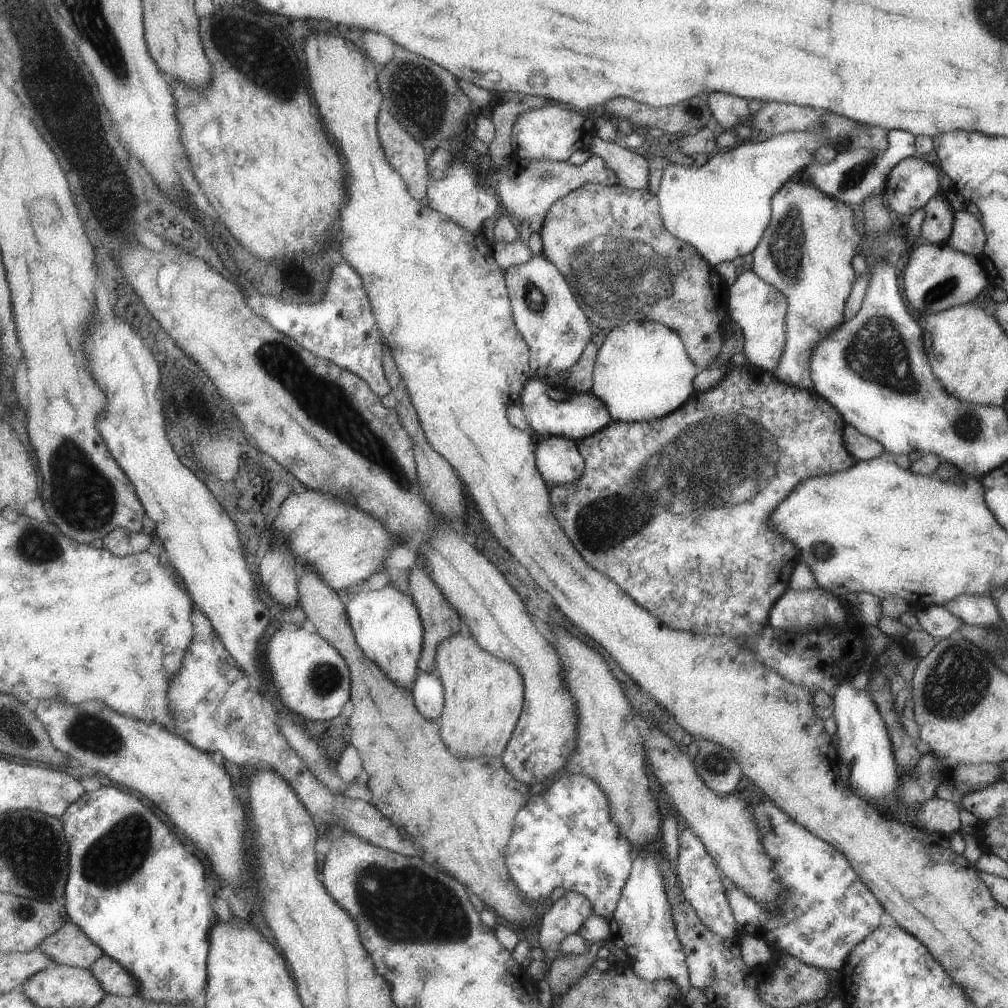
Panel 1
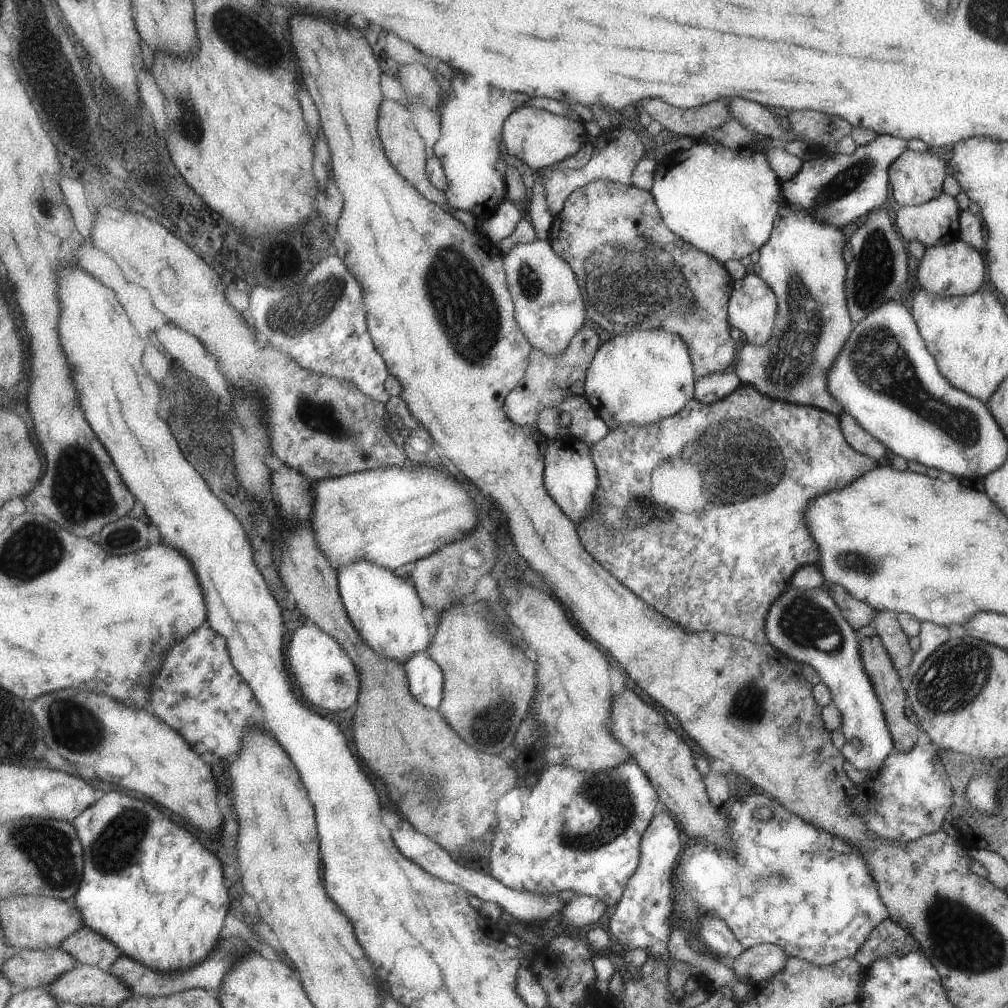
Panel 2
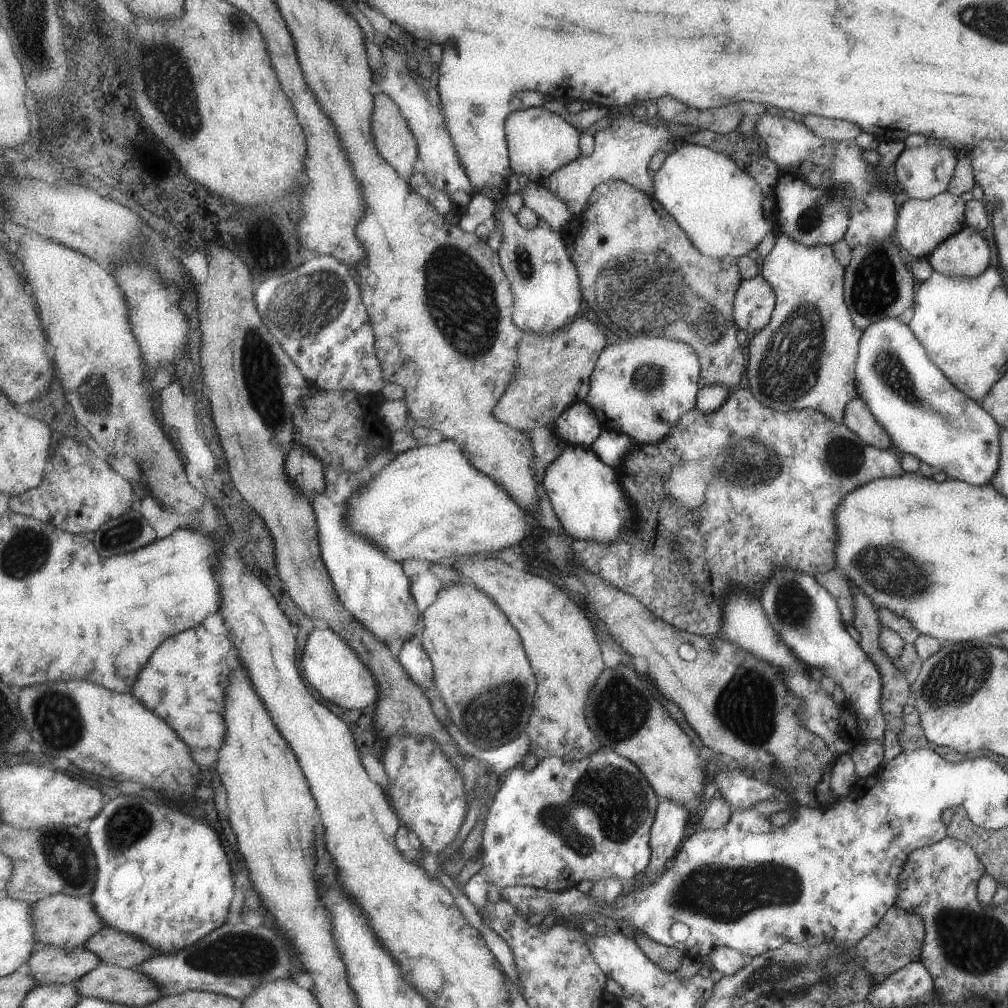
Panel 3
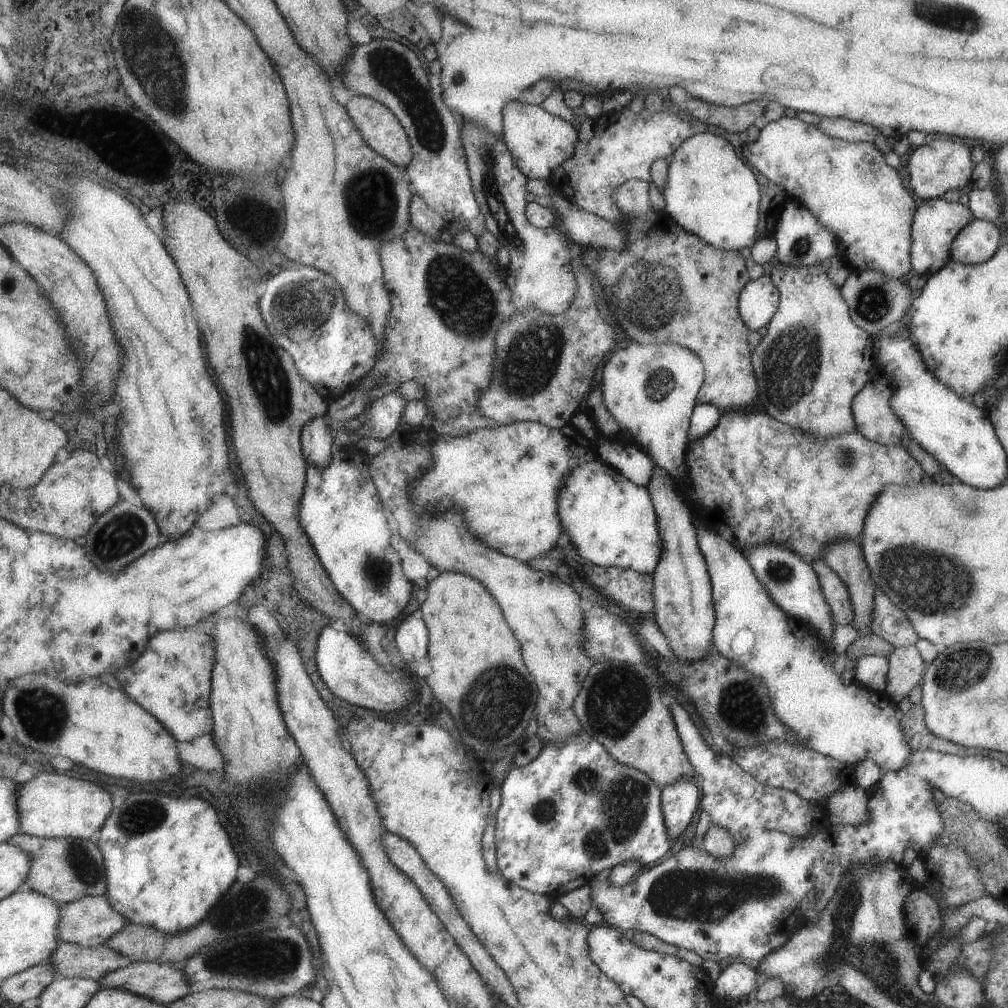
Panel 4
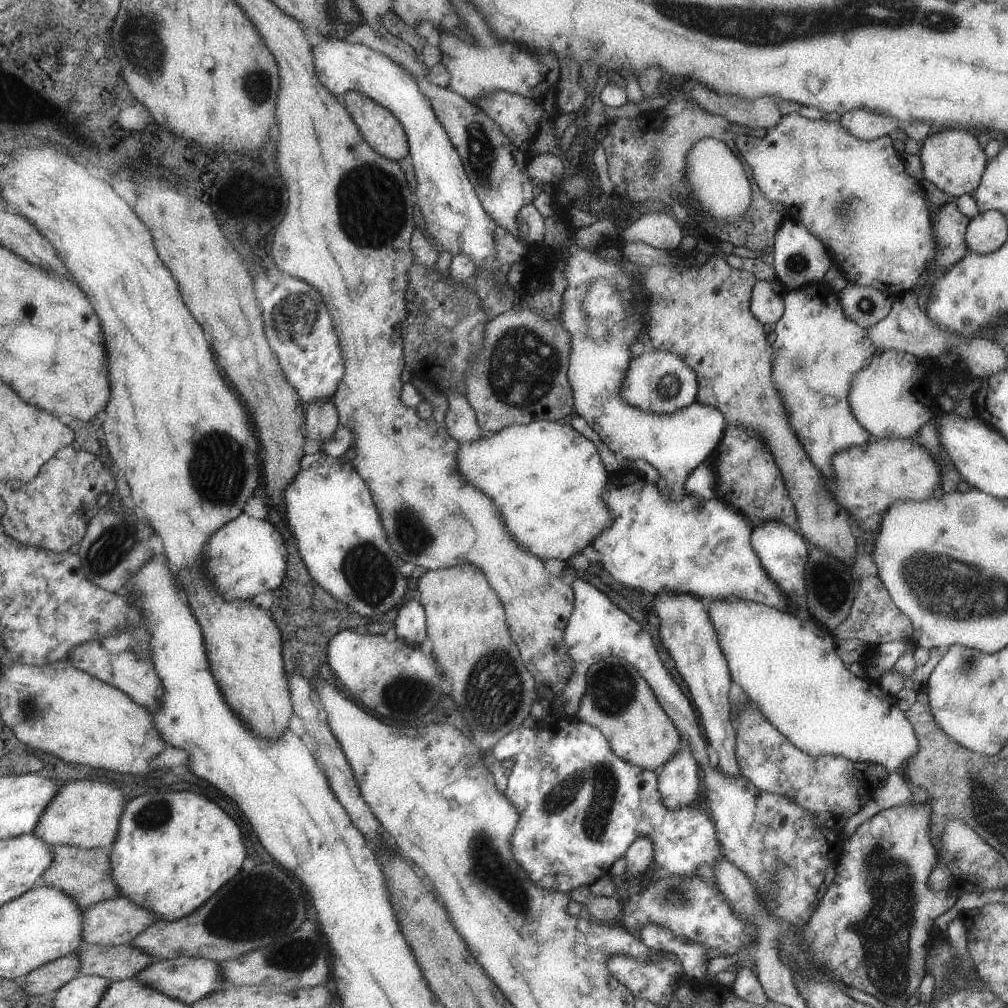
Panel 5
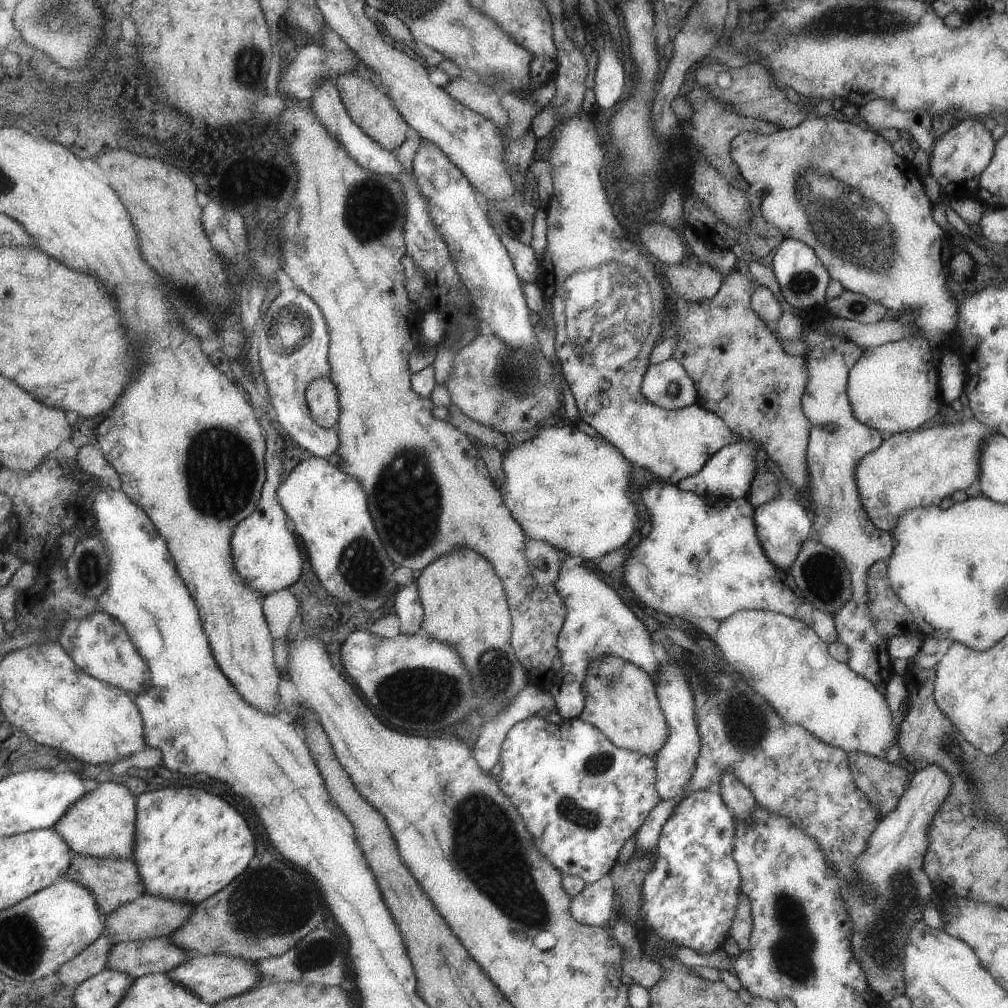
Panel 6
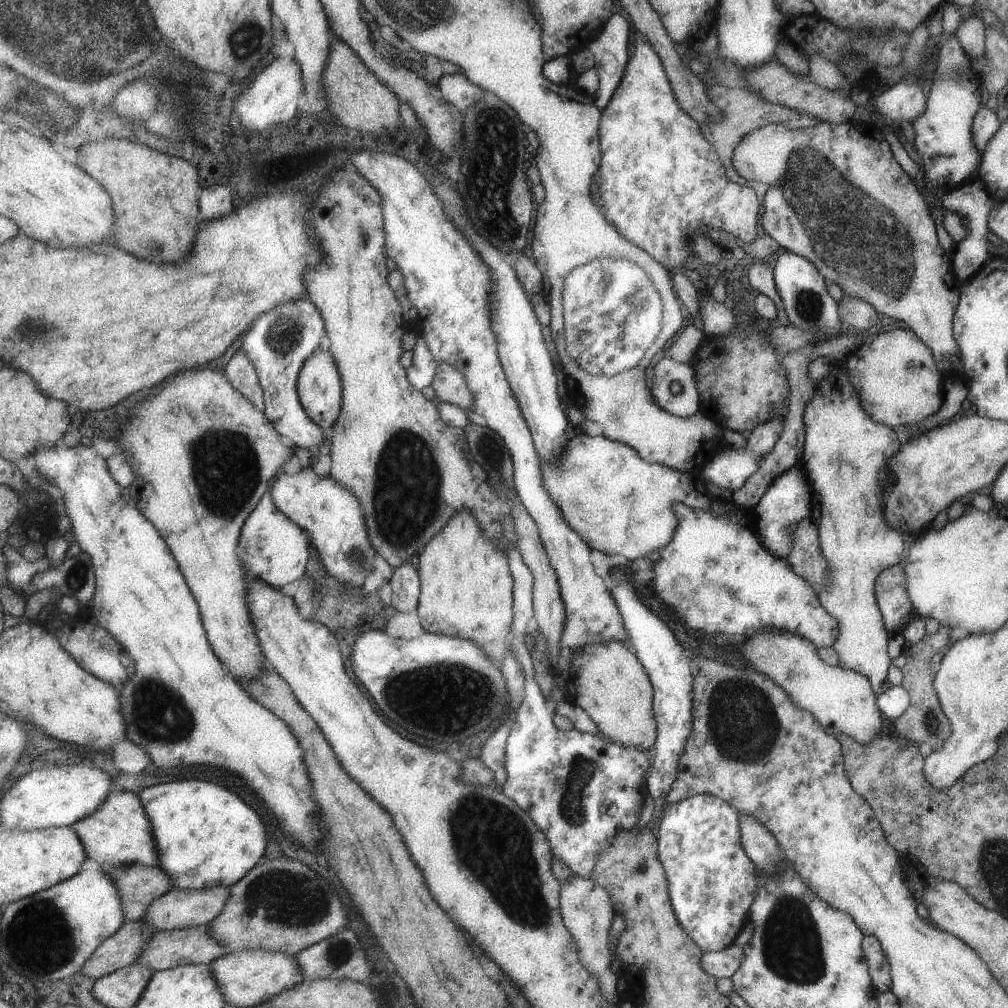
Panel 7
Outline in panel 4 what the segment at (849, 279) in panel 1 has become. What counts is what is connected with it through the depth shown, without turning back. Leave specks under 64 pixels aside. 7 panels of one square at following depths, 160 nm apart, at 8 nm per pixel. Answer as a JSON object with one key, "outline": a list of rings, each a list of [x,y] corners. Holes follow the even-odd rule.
{"outline":[[[778,262],[772,267],[769,276],[778,289],[778,309],[766,324],[765,335],[751,354],[758,387],[757,406],[779,422],[802,433],[823,438],[855,431],[851,403],[877,370],[874,364],[874,336],[855,326],[840,287],[828,277],[825,265],[796,267]],[[814,400],[823,402],[821,414],[809,413],[807,408]]]}

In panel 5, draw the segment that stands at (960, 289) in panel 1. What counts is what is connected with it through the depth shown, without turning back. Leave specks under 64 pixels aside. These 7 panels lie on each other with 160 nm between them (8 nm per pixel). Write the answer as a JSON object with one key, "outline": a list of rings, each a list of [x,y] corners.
{"outline":[[[997,211],[977,212],[965,229],[964,243],[968,252],[986,255],[1005,244],[1005,236],[1005,216]]]}

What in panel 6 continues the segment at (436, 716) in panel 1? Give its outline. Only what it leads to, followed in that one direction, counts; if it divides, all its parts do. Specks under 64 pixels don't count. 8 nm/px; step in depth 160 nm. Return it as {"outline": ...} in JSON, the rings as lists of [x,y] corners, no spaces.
{"outline":[[[412,578],[412,581],[404,587],[399,586],[392,603],[395,614],[401,621],[401,633],[420,634],[424,621],[424,606],[415,578]]]}

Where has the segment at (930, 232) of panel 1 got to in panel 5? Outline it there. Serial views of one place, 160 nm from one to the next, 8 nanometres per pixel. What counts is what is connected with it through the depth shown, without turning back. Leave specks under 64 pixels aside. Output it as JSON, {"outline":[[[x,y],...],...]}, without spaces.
{"outline":[[[945,203],[935,212],[932,222],[932,239],[935,250],[932,259],[926,264],[925,272],[943,271],[956,263],[965,252],[964,232],[970,218],[962,215],[954,203]]]}

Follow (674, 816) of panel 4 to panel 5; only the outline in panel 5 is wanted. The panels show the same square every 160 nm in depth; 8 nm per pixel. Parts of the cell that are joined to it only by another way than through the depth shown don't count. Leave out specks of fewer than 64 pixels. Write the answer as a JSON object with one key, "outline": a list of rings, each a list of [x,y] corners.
{"outline":[[[685,738],[683,746],[673,754],[673,759],[657,771],[656,781],[662,805],[670,811],[695,800],[699,788],[697,760],[691,754],[691,746],[687,746]]]}

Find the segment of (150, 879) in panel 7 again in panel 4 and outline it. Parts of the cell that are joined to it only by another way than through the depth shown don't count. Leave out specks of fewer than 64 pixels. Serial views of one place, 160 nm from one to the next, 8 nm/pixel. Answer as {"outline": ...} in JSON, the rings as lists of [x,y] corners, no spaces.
{"outline":[[[19,832],[7,842],[26,850],[32,860],[26,881],[20,887],[23,892],[35,891],[51,897],[59,904],[80,899],[82,896],[100,897],[107,894],[106,862],[103,851],[94,839],[50,839]]]}

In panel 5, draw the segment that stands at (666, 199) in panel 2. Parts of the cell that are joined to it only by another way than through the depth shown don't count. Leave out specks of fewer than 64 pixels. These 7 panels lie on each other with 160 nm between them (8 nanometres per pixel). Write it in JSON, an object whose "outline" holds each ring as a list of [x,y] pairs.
{"outline":[[[705,137],[695,142],[686,152],[686,176],[691,186],[691,198],[701,206],[713,220],[725,220],[733,224],[743,218],[743,212],[751,200],[751,184],[741,162],[729,152],[730,148],[716,138]]]}

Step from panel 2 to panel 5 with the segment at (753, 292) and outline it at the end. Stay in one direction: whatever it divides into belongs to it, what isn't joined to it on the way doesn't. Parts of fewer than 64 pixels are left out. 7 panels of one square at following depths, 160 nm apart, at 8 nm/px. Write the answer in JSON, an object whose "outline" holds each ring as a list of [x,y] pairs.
{"outline":[[[776,278],[756,280],[750,292],[750,311],[762,324],[773,324],[782,317],[786,288]]]}

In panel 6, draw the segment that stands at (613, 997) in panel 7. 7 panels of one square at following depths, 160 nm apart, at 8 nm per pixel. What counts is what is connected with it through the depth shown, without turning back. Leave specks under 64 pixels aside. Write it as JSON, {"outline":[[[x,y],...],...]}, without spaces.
{"outline":[[[608,874],[585,884],[583,890],[571,897],[569,913],[578,923],[589,926],[609,924],[613,908],[614,884]]]}

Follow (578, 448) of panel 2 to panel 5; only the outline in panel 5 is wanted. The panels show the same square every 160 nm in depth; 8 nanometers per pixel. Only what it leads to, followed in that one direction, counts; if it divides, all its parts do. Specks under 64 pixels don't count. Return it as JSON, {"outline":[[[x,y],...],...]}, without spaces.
{"outline":[[[620,467],[607,478],[605,489],[602,490],[602,501],[610,511],[612,526],[602,530],[590,545],[600,554],[598,566],[603,566],[603,570],[619,580],[619,584],[641,588],[653,596],[658,595],[657,592],[675,590],[699,594],[699,598],[729,596],[733,599],[747,599],[777,610],[781,604],[785,604],[789,606],[789,613],[792,615],[805,617],[804,613],[788,604],[786,597],[762,567],[761,559],[750,543],[753,526],[735,507],[723,500],[713,498],[697,503],[685,494],[678,501],[671,501],[658,491],[655,483],[647,482],[631,468]]]}

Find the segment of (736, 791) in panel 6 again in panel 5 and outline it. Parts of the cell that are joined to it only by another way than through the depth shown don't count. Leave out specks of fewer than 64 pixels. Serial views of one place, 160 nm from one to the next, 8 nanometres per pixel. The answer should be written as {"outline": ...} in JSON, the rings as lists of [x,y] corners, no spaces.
{"outline":[[[661,592],[653,599],[655,615],[659,617],[659,638],[661,646],[675,660],[675,666],[681,678],[687,682],[695,710],[699,710],[699,719],[703,724],[708,745],[717,753],[717,772],[725,776],[740,775],[738,760],[735,759],[737,731],[731,708],[731,678],[726,659],[718,646],[717,632],[710,616],[703,610],[699,598],[691,594],[671,594]]]}

